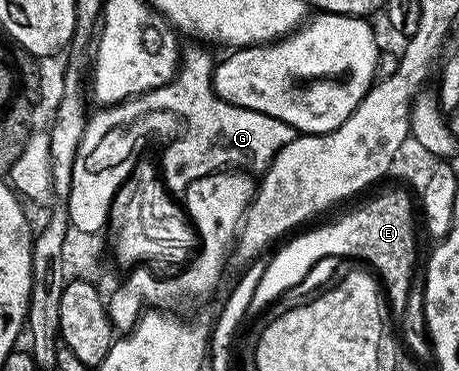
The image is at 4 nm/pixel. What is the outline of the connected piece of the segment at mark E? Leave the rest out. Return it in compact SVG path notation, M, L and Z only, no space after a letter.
M391 190L380 198L372 200L368 206L355 210L352 214L344 216L340 222L331 222L328 226L319 226L308 234L299 232L291 241L291 282L299 286L304 278L322 258L364 258L366 265L381 279L382 289L385 291L386 301L396 312L407 308L407 297L411 287L411 277L417 269L415 262L415 214L411 211L411 198L403 190Z

